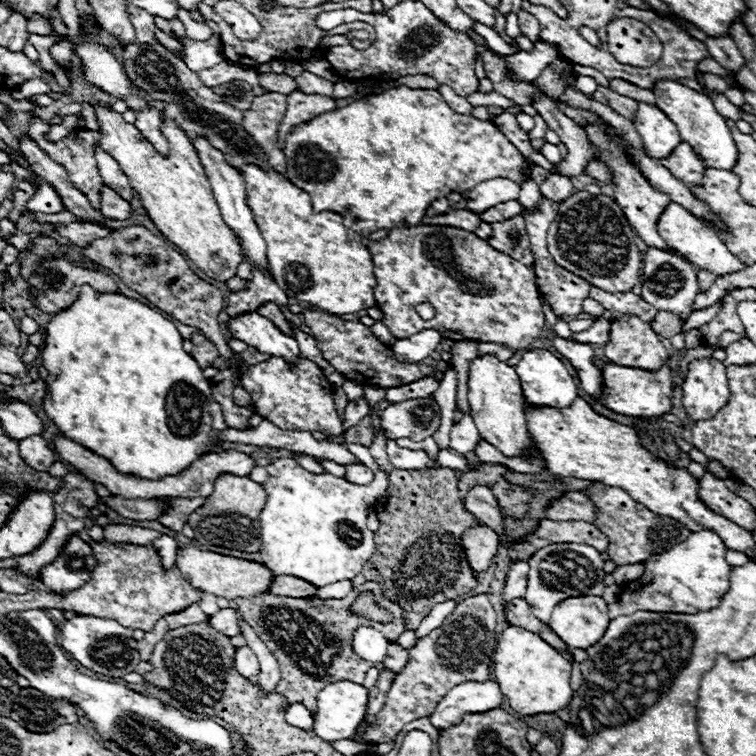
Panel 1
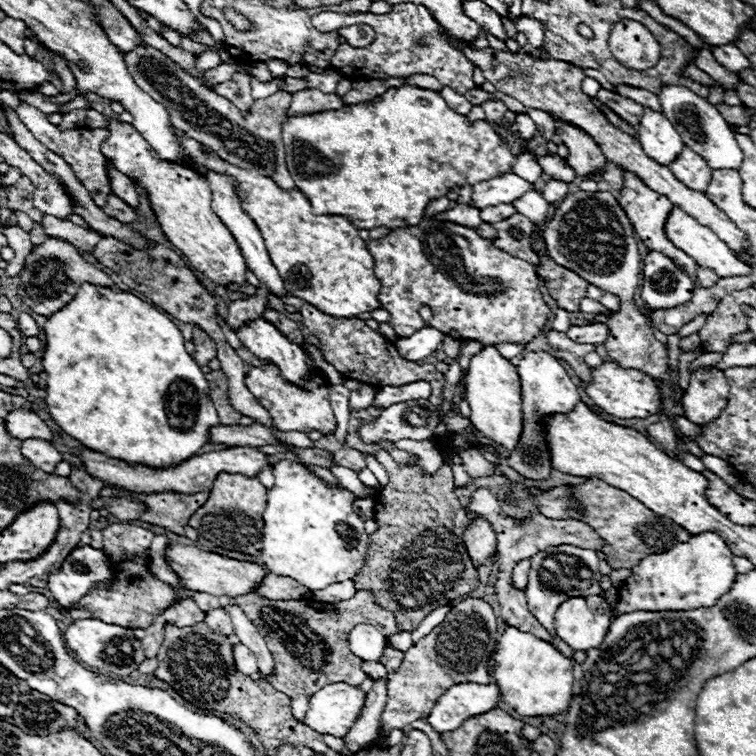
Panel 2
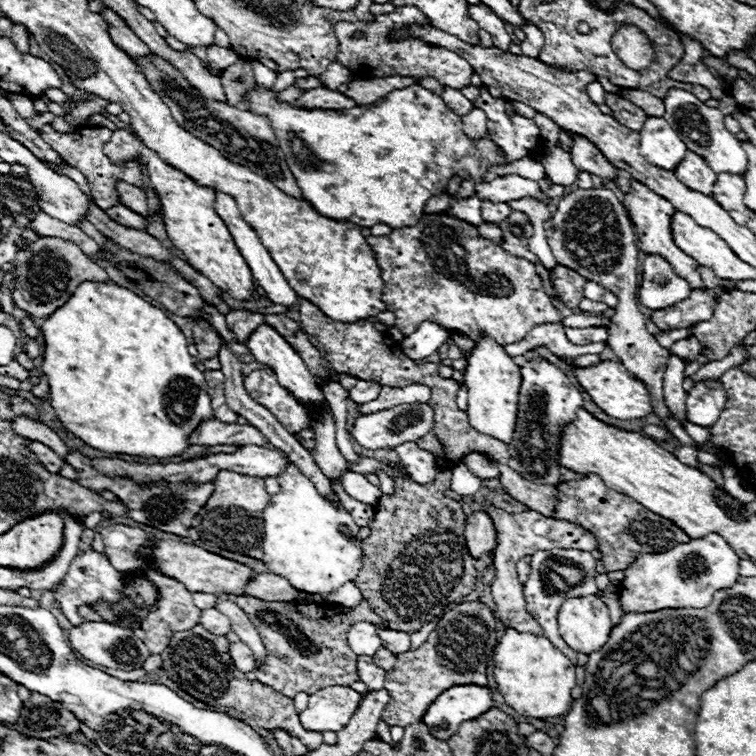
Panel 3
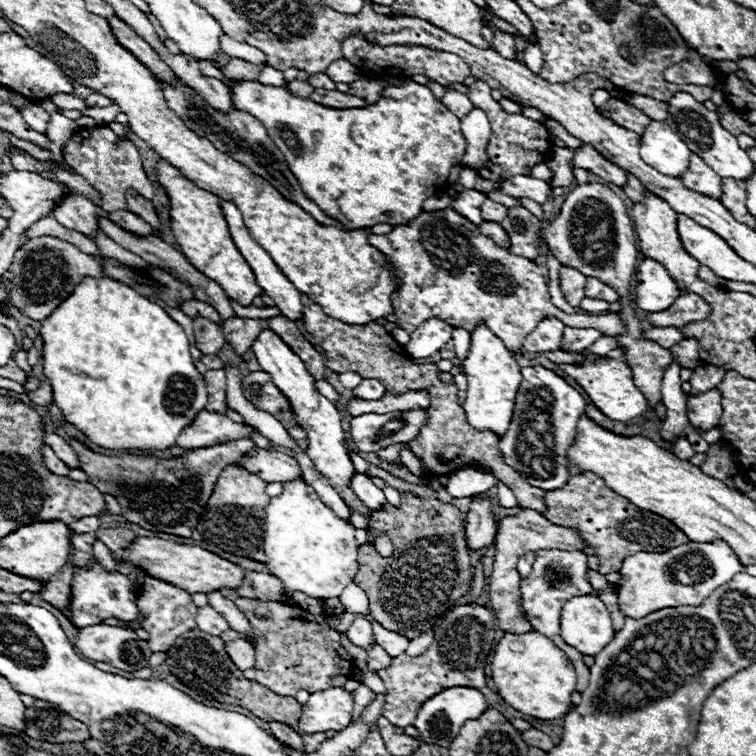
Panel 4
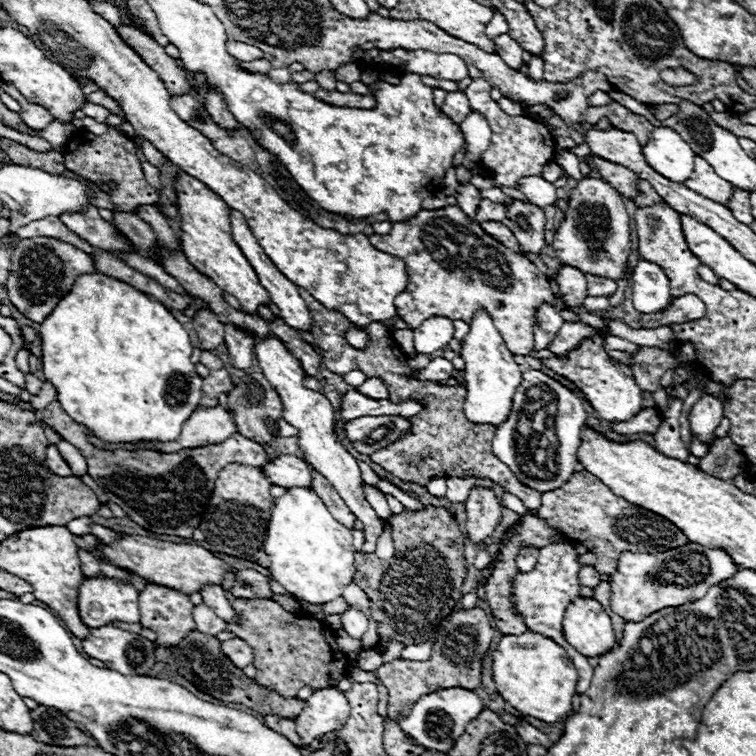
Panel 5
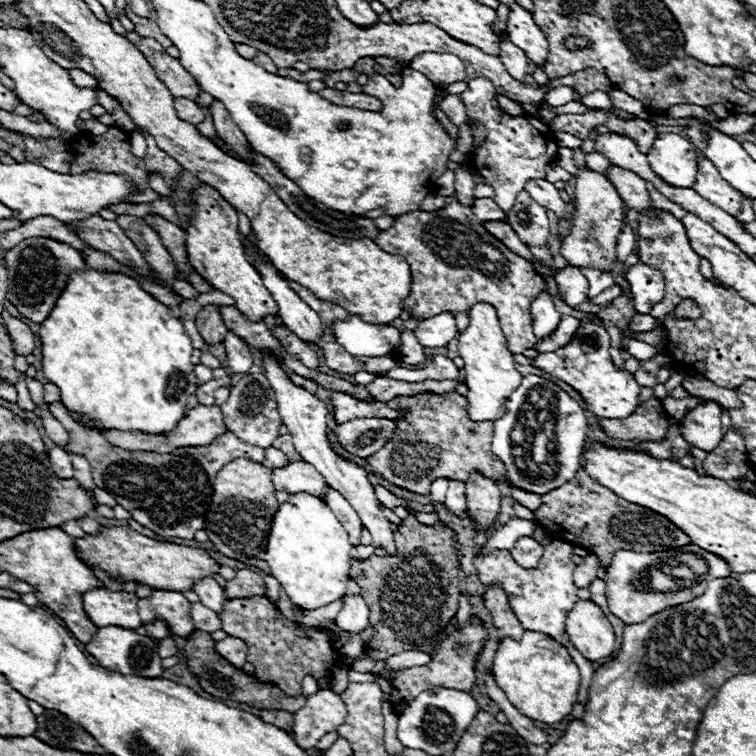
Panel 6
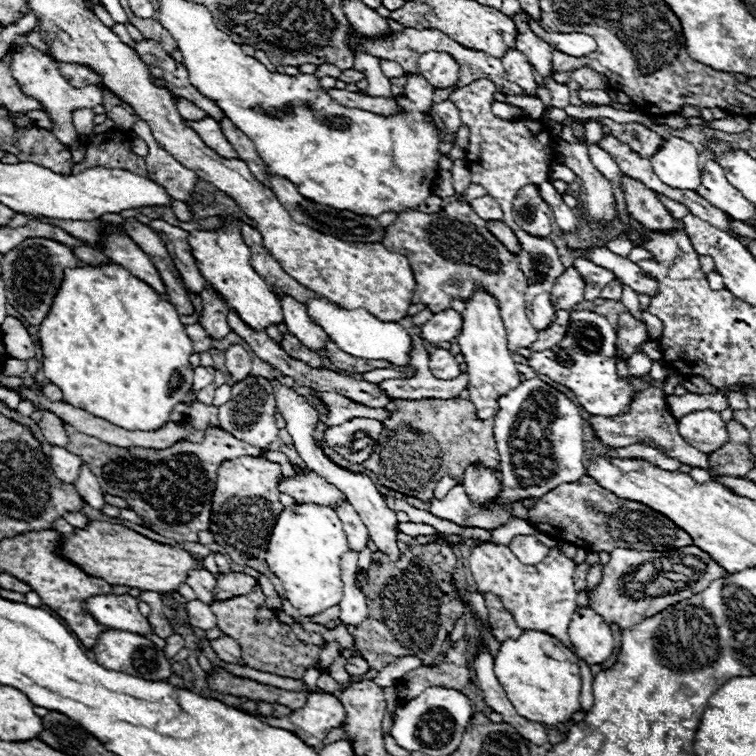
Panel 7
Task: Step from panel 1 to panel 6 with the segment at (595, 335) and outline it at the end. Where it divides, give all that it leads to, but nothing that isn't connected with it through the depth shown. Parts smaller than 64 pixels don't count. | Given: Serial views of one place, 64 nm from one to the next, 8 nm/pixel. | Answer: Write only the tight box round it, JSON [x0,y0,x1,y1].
[534,314,578,352]

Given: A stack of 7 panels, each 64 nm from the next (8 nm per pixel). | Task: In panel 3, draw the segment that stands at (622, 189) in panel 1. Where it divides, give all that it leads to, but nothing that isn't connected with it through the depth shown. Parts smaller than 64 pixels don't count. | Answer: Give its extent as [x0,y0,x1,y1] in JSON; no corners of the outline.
[624,182,708,290]

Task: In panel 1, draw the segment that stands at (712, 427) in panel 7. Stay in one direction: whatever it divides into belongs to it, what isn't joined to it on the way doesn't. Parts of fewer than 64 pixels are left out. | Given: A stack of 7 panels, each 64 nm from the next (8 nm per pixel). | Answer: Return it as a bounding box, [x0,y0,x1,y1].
[682,360,730,422]

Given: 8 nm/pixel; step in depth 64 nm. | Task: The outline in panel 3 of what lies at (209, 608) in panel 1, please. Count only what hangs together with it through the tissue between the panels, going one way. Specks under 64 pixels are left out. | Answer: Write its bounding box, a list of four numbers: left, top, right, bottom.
[192,592,218,609]

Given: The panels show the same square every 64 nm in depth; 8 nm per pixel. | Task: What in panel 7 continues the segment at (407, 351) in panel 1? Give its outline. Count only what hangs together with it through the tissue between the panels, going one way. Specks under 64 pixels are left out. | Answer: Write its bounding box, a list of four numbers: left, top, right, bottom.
[422,308,462,344]

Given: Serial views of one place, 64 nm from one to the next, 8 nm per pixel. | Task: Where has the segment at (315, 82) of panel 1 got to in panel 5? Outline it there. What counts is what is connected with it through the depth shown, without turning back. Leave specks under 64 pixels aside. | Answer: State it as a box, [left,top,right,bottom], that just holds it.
[334,64,360,82]

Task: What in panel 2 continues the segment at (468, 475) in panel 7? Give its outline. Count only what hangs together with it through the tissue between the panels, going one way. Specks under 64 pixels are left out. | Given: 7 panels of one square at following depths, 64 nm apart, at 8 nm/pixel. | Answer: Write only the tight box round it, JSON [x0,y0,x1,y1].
[464,516,496,564]

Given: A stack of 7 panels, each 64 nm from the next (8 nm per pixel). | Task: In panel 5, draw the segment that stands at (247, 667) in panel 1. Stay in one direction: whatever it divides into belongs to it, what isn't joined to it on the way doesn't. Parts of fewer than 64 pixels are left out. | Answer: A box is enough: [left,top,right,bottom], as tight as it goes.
[220,638,254,668]

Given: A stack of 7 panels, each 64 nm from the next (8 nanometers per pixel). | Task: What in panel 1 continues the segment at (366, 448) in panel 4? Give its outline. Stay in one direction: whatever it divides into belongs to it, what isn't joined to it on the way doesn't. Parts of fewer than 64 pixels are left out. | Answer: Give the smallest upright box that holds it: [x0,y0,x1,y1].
[380,398,440,440]

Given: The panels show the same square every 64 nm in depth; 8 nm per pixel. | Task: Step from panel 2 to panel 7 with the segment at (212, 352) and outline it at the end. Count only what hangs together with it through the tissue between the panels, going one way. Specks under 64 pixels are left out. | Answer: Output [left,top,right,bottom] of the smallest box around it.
[200,288,230,338]

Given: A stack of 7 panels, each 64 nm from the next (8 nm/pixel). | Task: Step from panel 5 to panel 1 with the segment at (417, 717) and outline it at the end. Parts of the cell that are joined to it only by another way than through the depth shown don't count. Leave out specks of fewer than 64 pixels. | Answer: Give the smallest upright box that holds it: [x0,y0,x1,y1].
[430,680,502,730]

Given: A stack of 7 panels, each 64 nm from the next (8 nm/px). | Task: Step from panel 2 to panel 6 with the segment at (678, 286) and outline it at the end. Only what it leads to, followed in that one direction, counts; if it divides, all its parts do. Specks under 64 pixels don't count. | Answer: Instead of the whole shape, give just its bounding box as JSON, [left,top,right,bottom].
[624,264,664,314]

